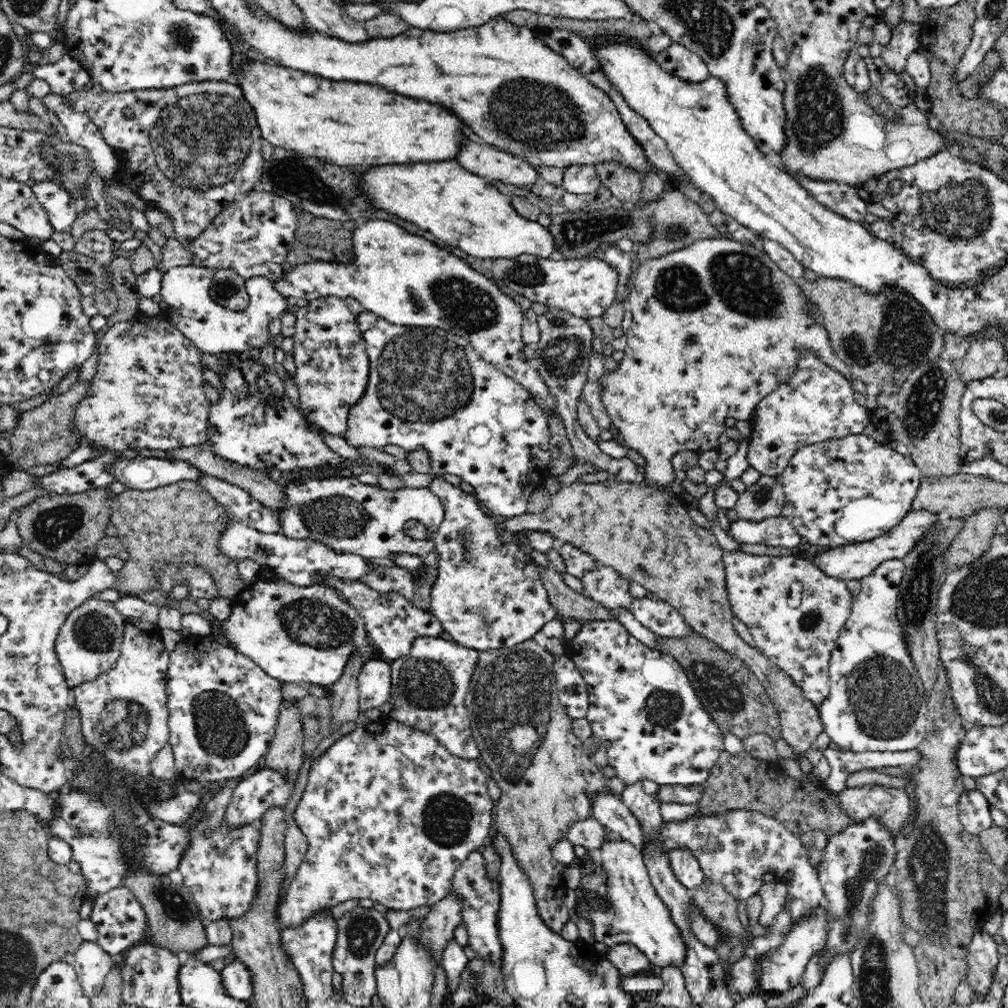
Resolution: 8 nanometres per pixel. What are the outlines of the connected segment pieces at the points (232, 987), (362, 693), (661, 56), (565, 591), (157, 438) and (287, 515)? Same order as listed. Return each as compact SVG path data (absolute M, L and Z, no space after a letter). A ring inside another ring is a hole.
M229 959L219 972L228 996L250 1001L253 996L252 975L247 966L237 959Z
M381 657L368 659L357 676L359 712L379 708L389 702L391 690L391 663Z
M672 43L666 50L651 53L651 56L666 73L684 81L701 83L710 77L704 59L681 44Z
M539 566L538 571L540 571L540 578L547 590L549 601L557 610L560 619L581 619L584 622L616 619L616 616L613 616L602 604L568 587L560 573L552 567L546 567L544 571L544 568Z
M161 316L149 317L148 322L140 322L138 317L134 317L130 321L116 322L108 331L101 337L100 344L98 346L98 366L96 366L96 375L92 378L90 392L86 394L86 398L80 402L78 410L76 410L76 418L74 418L74 425L78 429L78 433L81 435L81 440L91 444L91 446L97 446L101 450L110 452L112 450L132 450L149 448L150 450L178 450L180 448L188 448L192 446L198 446L200 444L207 443L207 418L210 416L210 404L211 402L206 398L204 393L204 364L202 364L202 357L200 357L201 350L194 345L194 343L184 337L182 331L178 330L178 327L174 326L170 322L166 322Z
M332 475L306 481L284 484L284 510L277 510L283 535L291 539L310 538L329 546L338 554L358 554L364 560L392 560L398 554L411 554L425 559L434 550L432 537L421 540L410 537L404 531L408 520L418 520L431 534L436 534L445 519L441 499L428 487L386 490L378 485L360 482L357 476Z

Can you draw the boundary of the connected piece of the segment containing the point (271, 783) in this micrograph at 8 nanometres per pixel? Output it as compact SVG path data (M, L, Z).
M262 767L253 776L246 778L246 780L242 779L238 783L237 788L229 798L229 804L225 811L225 828L238 830L238 828L242 828L242 826L246 826L251 822L258 822L262 818L263 812L271 805L277 805L278 807L286 806L286 802L292 797L295 787L295 782L288 783L283 775L276 770Z

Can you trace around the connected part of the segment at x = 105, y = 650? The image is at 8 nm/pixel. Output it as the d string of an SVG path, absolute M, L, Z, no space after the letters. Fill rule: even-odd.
M93 597L66 617L55 642L55 653L70 688L93 681L113 668L122 648L125 618L113 602Z

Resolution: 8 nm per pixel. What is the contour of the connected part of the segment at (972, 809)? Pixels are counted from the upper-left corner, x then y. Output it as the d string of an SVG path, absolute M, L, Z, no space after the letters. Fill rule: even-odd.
M977 789L964 790L957 805L959 819L962 821L966 832L979 835L994 826L992 817L990 817L989 800Z

